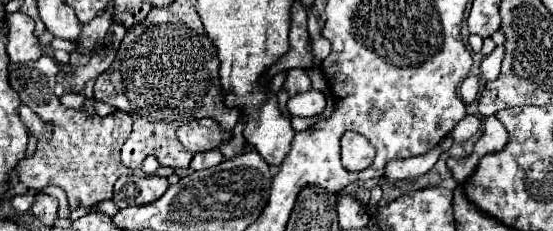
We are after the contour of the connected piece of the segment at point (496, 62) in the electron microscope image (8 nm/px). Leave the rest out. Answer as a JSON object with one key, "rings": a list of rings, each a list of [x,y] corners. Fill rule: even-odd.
{"rings":[[[497,46],[489,56],[485,56],[485,60],[481,62],[481,78],[483,80],[495,80],[499,76],[499,68],[501,68],[501,62],[505,58],[505,48],[503,46]]]}

